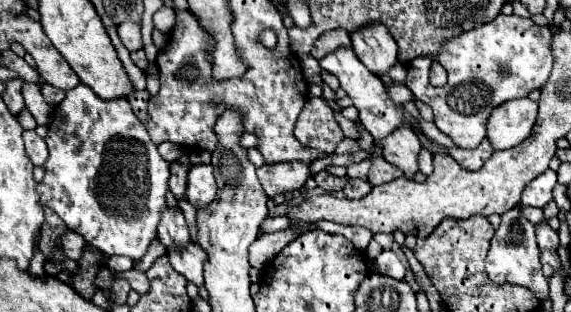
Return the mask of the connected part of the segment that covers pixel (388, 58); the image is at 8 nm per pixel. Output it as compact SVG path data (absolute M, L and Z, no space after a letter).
M373 25L373 29L359 29L351 35L357 57L377 75L387 75L397 63L397 43L385 29L385 25Z

